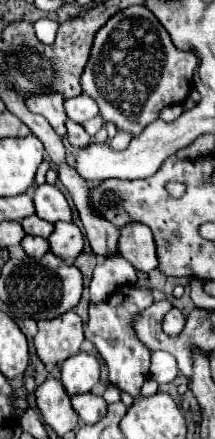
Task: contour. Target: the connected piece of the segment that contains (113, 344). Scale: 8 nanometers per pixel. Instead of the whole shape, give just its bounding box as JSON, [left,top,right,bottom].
[85,287,153,397]

